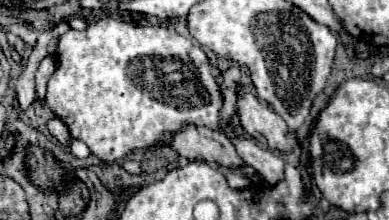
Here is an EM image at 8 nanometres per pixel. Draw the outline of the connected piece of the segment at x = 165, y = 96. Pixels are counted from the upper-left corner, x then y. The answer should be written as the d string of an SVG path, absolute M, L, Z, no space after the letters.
M104 17L86 31L70 29L64 33L58 41L56 59L58 69L48 81L46 105L68 125L72 137L84 141L90 153L98 159L106 163L122 161L128 153L168 145L166 135L180 133L188 125L202 125L228 135L238 155L246 161L246 165L254 167L254 171L260 173L266 183L276 185L282 181L284 161L278 155L274 155L270 149L262 149L254 139L240 137L232 125L220 127L220 109L224 99L220 83L212 73L212 63L200 45L188 37L178 35L174 29L162 25L134 25L114 17Z

